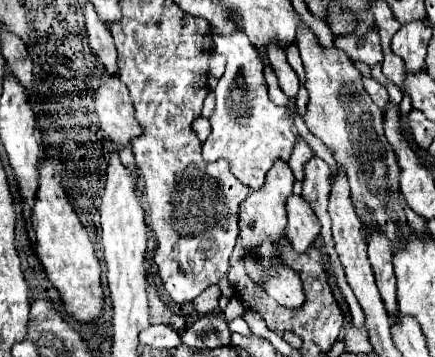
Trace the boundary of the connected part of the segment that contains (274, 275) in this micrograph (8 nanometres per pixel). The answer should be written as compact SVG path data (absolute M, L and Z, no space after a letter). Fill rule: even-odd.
M246 265L246 271L258 287L262 287L274 301L278 301L282 307L298 309L306 301L306 295L302 291L302 281L298 271L294 271L288 265Z

